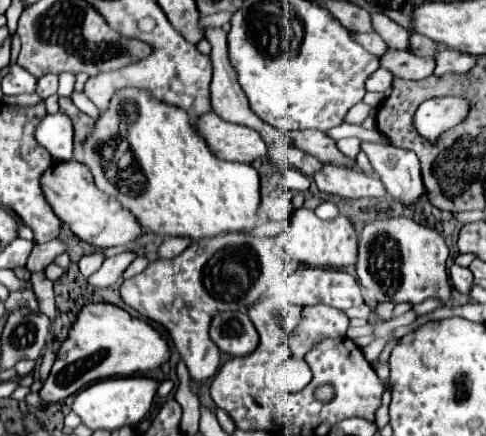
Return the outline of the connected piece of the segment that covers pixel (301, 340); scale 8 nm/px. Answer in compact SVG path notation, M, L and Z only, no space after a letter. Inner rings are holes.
M305 306L299 328L287 336L287 344L293 354L305 356L307 346L311 348L323 336L345 336L349 318L343 310L331 306Z

